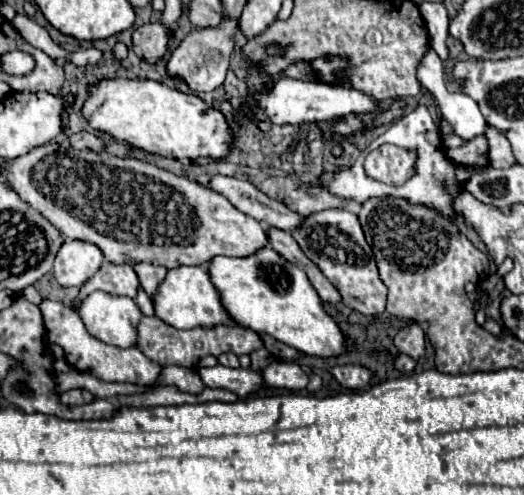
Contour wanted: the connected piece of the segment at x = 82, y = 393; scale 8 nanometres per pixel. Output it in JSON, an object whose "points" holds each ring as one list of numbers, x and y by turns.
{"points":[[71,388,67,392,61,392,61,402,65,402,67,406,73,406,73,404,87,404,87,402,93,402,93,394,89,390,81,390,81,388]]}

